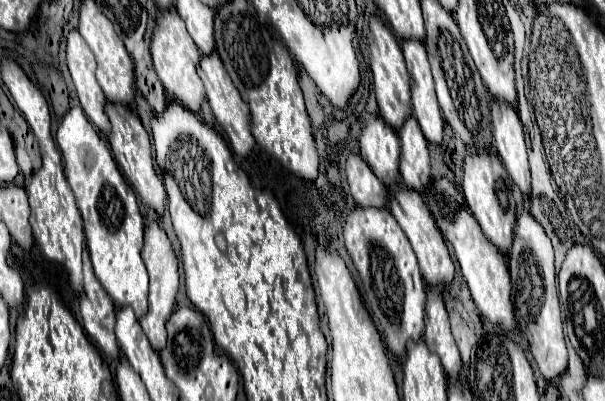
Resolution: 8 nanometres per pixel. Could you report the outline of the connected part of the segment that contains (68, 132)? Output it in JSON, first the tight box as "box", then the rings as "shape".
{"box":[55,106,149,318],"shape":[[[75,106],[65,114],[57,130],[55,142],[63,154],[65,176],[71,184],[71,190],[83,216],[87,248],[91,254],[95,276],[99,278],[107,294],[113,298],[115,306],[131,306],[137,318],[141,318],[147,312],[147,304],[141,306],[137,302],[147,302],[149,278],[141,260],[145,224],[139,212],[137,196],[125,182],[109,148],[89,124],[81,106]]]}

